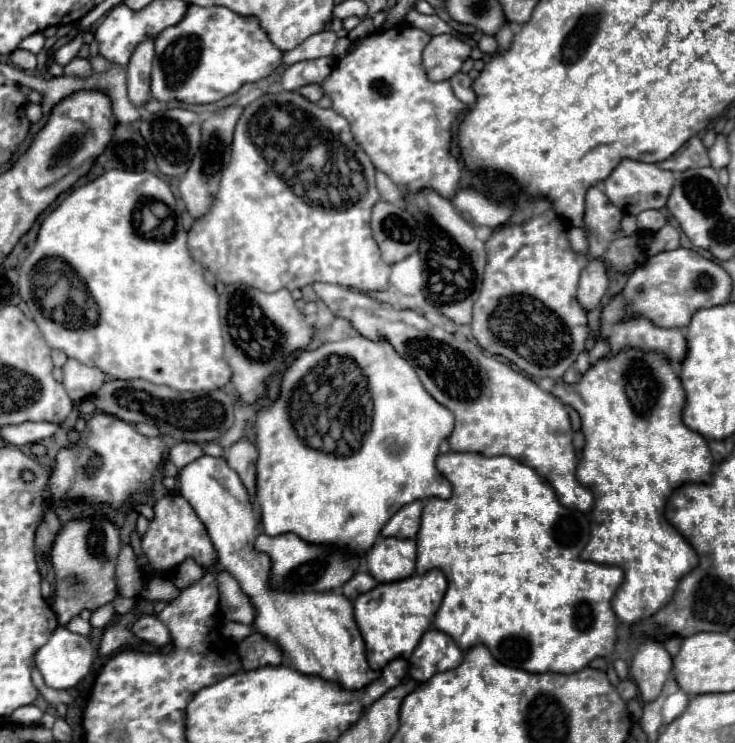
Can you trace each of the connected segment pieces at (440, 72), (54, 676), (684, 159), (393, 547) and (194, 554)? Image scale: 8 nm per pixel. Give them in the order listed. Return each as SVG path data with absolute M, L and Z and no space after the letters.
M440 34L430 40L430 44L424 48L424 70L428 72L428 78L448 80L456 72L460 72L466 58L470 58L470 46L452 34Z
M58 626L54 630L54 634L50 636L50 640L38 650L36 666L42 672L46 686L56 688L56 690L68 690L68 688L76 686L92 670L92 664L94 664L96 656L98 656L98 652L90 644L88 636L80 636L80 634L70 632L64 626Z
M694 136L680 150L676 150L676 154L672 154L668 160L658 162L658 166L664 170L678 172L678 170L688 170L688 168L710 166L710 160L708 160L708 154L706 154L702 140L698 136Z
M382 538L366 552L368 572L376 582L396 582L414 574L416 544L412 540Z
M180 494L164 496L154 504L154 520L150 520L148 532L142 538L142 550L148 556L152 568L160 572L172 572L186 558L194 558L204 568L216 562L216 552L204 524Z

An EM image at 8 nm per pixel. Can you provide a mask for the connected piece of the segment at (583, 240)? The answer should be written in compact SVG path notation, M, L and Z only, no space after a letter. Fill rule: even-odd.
M570 228L568 240L570 240L572 250L576 250L580 254L586 254L588 252L588 234L586 234L584 228Z

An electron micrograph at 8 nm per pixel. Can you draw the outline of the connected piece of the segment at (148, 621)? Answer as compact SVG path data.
M140 616L132 628L134 636L138 636L140 640L146 640L154 646L164 646L170 640L170 632L168 628L156 618L156 616Z

